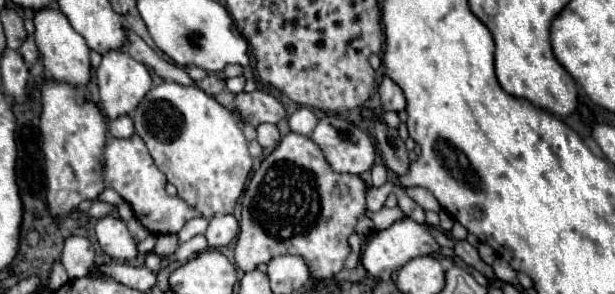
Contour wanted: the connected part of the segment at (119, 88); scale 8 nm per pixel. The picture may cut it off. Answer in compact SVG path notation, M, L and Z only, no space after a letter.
M112 50L102 56L102 64L96 70L96 78L98 78L98 88L100 88L102 110L112 120L118 116L128 116L142 102L142 96L146 96L146 92L152 86L148 68L120 50Z

